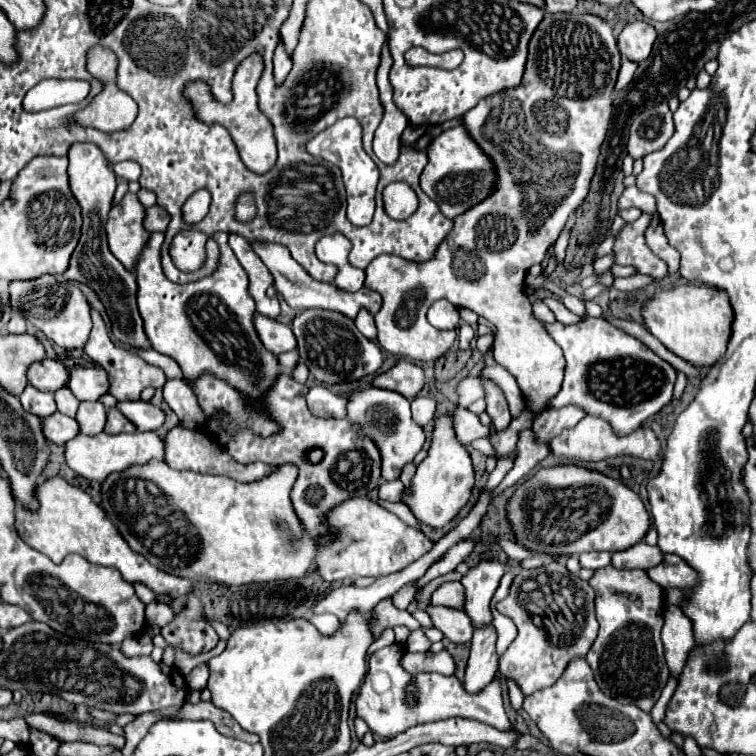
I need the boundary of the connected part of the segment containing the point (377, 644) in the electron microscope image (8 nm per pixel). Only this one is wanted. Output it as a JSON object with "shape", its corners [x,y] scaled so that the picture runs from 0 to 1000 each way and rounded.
{"shape":[[[509,832],[507,837],[504,837],[504,843],[499,845],[499,848],[493,848],[493,853],[488,856],[488,866],[493,866],[496,861],[501,861],[501,858],[507,858],[507,856],[512,856],[512,853],[520,853],[522,851],[522,837],[520,837],[520,832]]]}

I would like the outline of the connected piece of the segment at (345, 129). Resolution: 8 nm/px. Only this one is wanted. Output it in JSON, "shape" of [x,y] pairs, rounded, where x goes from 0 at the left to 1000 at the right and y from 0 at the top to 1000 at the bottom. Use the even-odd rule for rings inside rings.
{"shape":[[[456,155],[456,157],[446,160],[435,171],[411,181],[403,189],[403,197],[414,208],[425,208],[430,213],[438,213],[451,224],[454,242],[459,250],[459,269],[462,269],[459,271],[459,290],[472,300],[488,298],[493,290],[493,279],[496,279],[496,250],[499,250],[499,239],[501,239],[501,226],[499,226],[493,210],[480,200],[475,160],[467,155]]]}

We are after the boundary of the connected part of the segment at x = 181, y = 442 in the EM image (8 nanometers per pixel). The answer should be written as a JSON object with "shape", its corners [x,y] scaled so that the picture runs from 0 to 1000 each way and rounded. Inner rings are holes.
{"shape":[[[239,562],[231,565],[229,570],[224,570],[224,575],[218,578],[218,612],[229,620],[250,620],[250,623],[258,623],[258,626],[298,628],[298,631],[306,631],[306,634],[319,636],[319,639],[332,639],[337,634],[345,634],[356,623],[361,623],[361,618],[351,615],[351,612],[319,615],[303,599],[298,599],[298,594],[292,594],[279,578],[274,578],[266,570],[250,570]]]}

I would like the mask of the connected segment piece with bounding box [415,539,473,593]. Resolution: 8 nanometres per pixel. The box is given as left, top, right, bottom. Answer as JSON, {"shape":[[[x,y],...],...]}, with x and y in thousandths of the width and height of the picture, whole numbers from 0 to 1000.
{"shape":[[[615,713],[615,716],[604,718],[604,721],[599,721],[599,724],[589,731],[589,737],[586,737],[583,742],[578,742],[575,747],[570,747],[570,750],[565,753],[565,758],[549,769],[549,782],[554,784],[554,782],[557,782],[567,769],[573,769],[575,763],[583,763],[583,761],[599,755],[610,742],[615,742],[615,739],[623,734],[623,729],[626,729],[626,716],[620,716],[620,713]]]}

